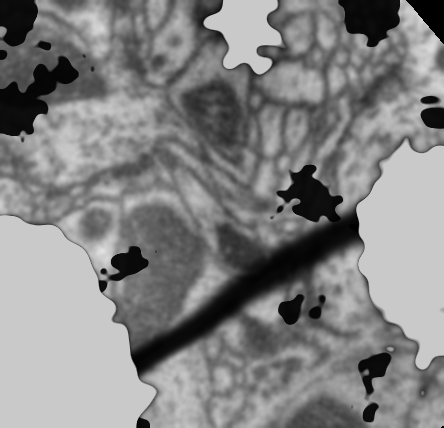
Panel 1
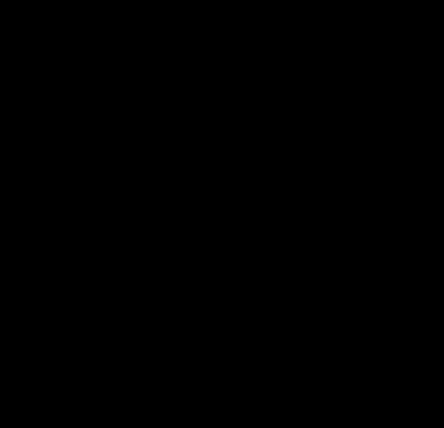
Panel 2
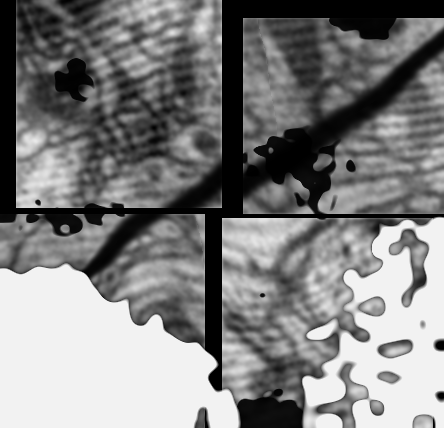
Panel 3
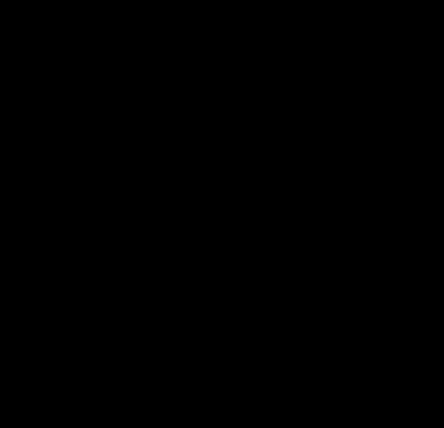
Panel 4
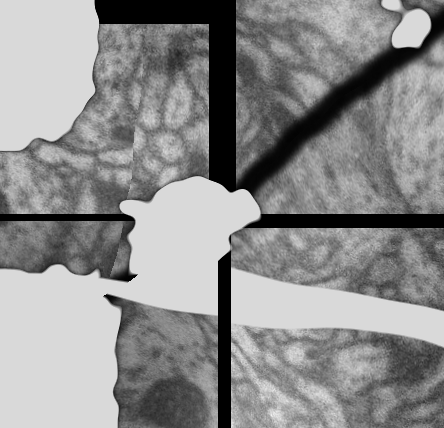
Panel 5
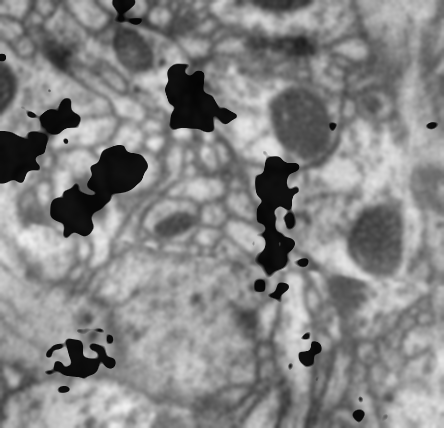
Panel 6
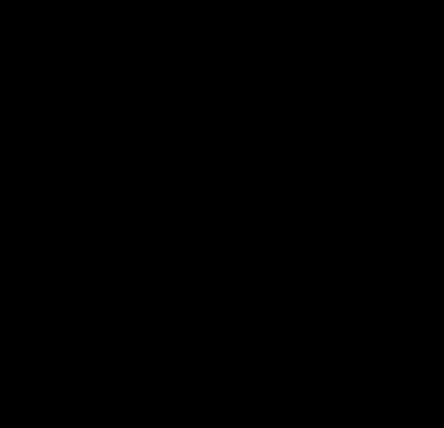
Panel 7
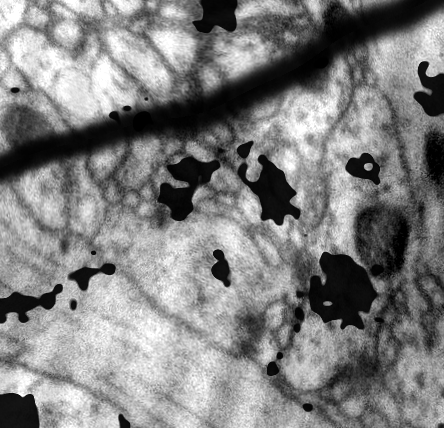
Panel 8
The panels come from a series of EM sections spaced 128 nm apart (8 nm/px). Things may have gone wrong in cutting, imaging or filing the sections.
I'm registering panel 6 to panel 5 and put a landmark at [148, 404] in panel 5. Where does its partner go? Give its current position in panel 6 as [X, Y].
[385, 205]

